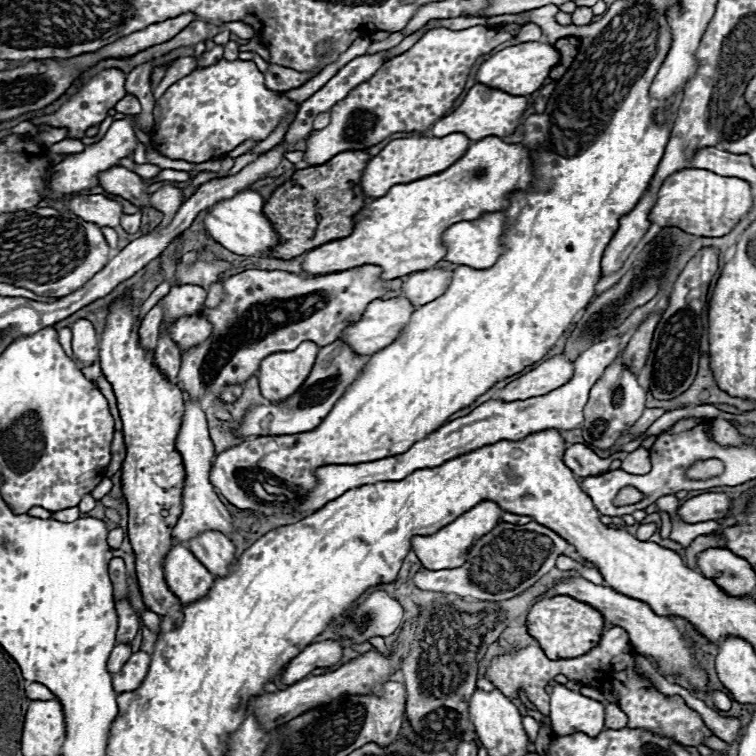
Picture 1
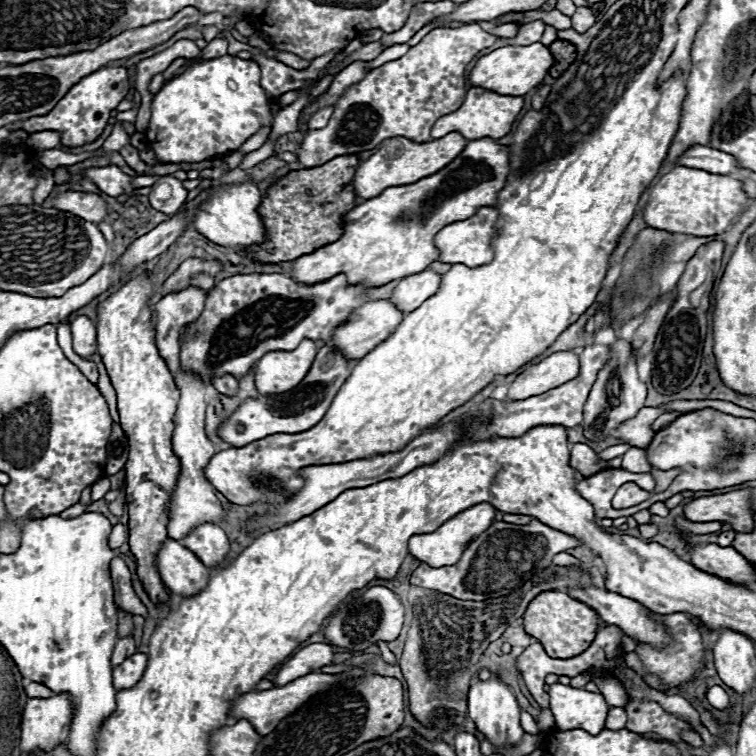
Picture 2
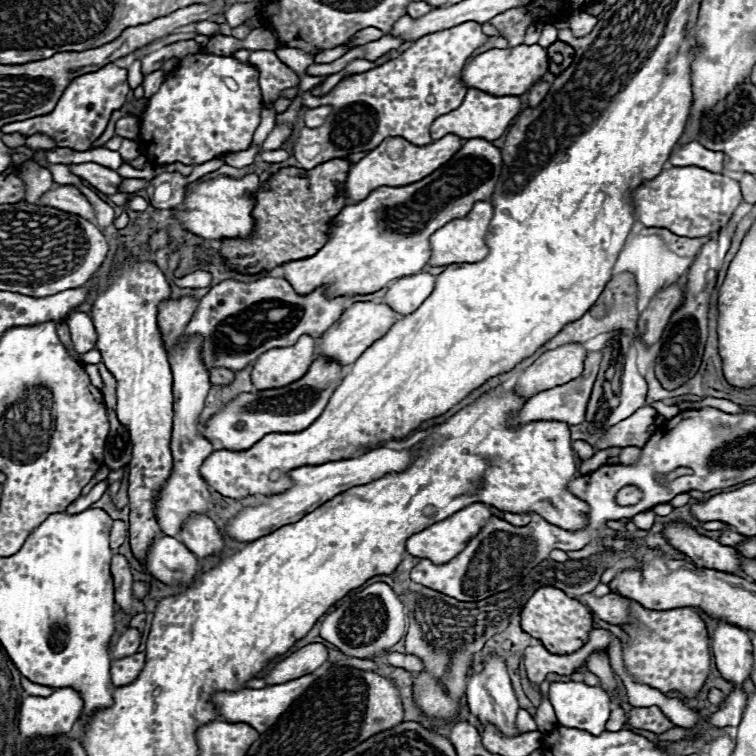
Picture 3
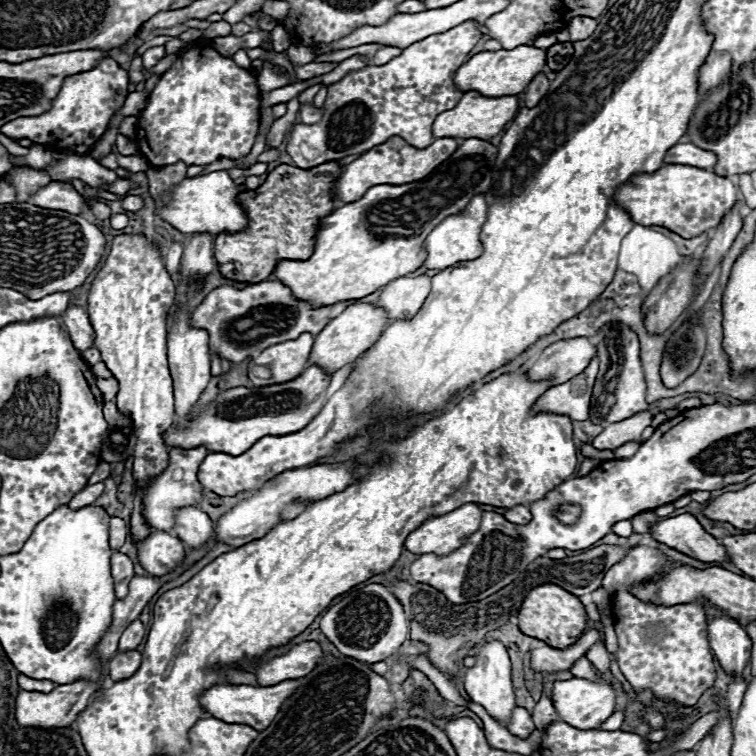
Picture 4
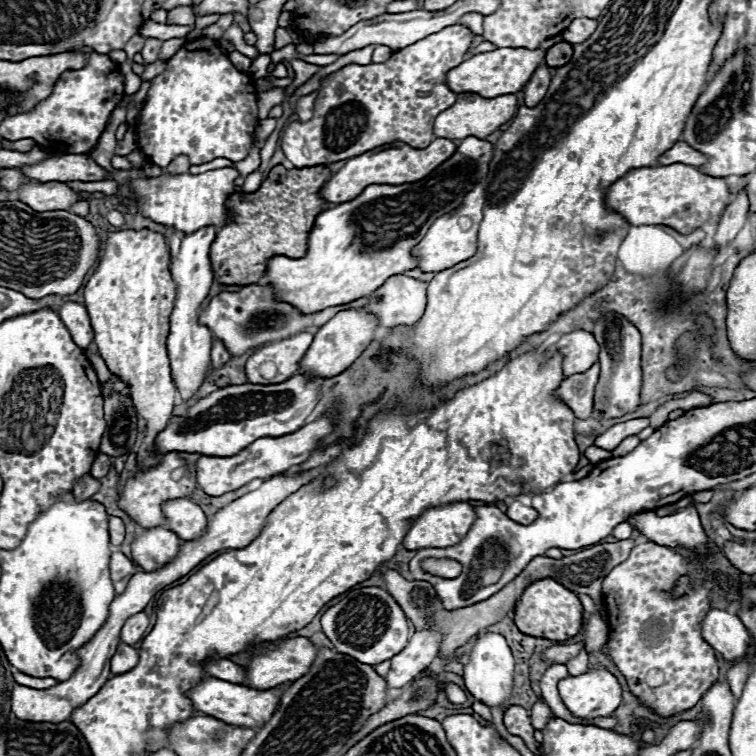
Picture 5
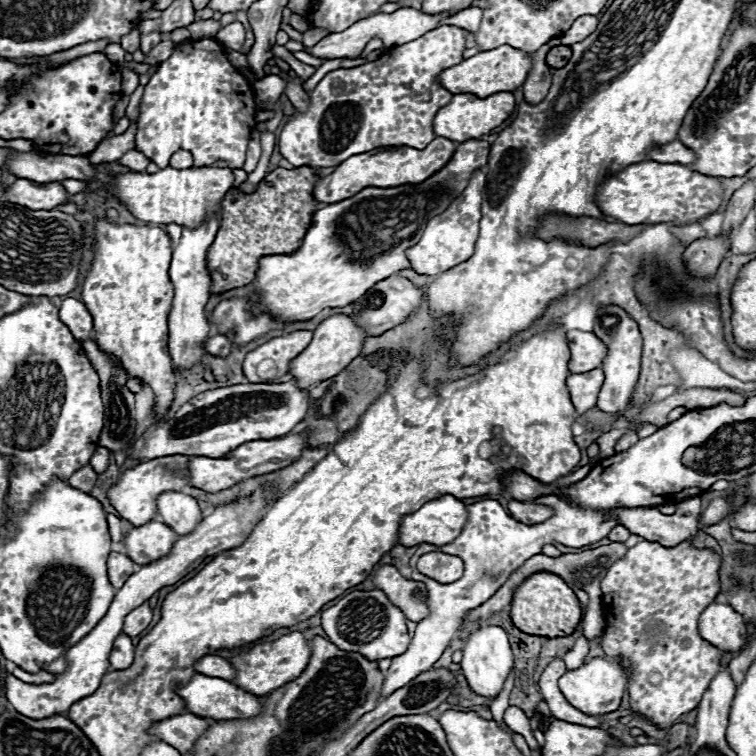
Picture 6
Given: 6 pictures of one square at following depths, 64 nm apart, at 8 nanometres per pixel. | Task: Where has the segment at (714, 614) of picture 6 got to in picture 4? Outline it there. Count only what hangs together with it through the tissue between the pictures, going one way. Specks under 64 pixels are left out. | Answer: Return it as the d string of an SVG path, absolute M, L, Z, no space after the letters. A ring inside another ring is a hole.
M720 616L708 624L708 640L724 672L730 676L742 676L752 650L752 642L744 626L728 616Z

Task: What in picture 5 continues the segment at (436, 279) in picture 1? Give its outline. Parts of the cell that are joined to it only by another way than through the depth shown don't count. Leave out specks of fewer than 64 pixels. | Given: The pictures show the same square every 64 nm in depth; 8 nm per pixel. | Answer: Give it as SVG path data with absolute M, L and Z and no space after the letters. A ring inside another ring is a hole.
M404 274L388 278L378 290L370 294L366 308L378 316L382 328L414 324L426 308L428 284Z

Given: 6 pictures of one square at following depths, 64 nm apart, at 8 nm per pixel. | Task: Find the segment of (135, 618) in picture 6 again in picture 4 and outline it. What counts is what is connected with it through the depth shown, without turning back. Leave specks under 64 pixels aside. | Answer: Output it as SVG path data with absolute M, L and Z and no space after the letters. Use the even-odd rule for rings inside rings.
M134 620L126 630L124 634L120 636L120 644L118 644L118 652L130 652L130 650L136 650L138 644L142 642L144 638L144 624L140 620Z

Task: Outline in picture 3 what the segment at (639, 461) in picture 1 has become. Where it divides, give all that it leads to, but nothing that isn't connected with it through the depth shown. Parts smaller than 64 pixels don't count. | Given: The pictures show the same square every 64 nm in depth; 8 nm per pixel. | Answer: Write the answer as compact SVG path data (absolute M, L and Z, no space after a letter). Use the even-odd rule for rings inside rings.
M626 446L626 448L622 448L622 452L620 452L618 458L620 458L620 464L632 466L632 464L638 462L638 458L640 458L640 450L634 448L634 446Z

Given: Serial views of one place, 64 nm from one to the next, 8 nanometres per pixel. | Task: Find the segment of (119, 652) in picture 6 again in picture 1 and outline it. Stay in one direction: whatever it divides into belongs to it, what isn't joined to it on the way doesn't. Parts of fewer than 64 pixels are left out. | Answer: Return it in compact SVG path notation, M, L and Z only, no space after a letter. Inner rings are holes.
M136 652L130 656L130 660L126 662L126 666L112 678L114 690L118 694L122 692L130 692L136 690L138 686L142 686L146 674L150 668L150 656L146 652Z

